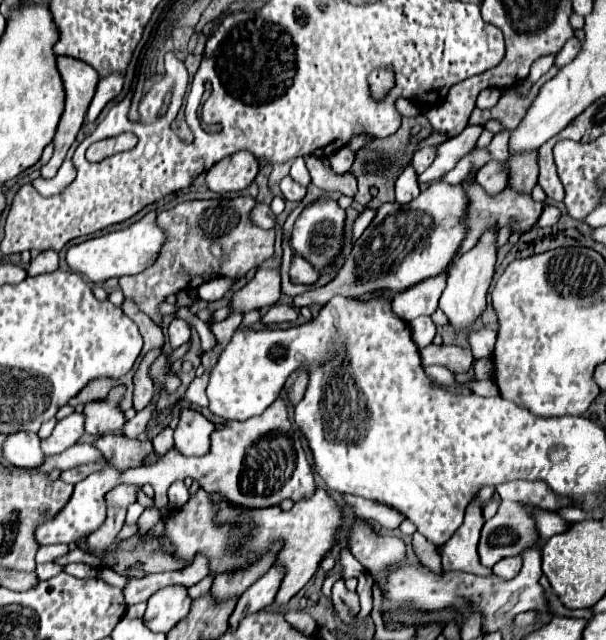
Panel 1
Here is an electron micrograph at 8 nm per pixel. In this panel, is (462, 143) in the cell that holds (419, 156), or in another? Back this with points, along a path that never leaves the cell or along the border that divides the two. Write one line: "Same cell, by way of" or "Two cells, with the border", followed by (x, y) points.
Two cells, with the border (417, 175), (421, 175), (436, 160), (437, 146)

